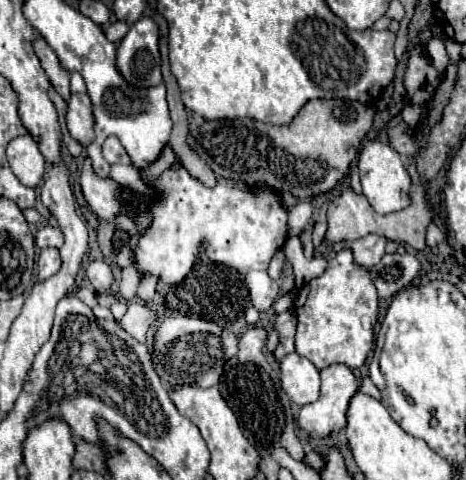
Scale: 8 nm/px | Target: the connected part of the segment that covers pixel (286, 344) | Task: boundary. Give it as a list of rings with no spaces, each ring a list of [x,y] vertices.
[[[286,311],[280,313],[276,317],[276,329],[280,331],[280,345],[274,351],[276,361],[282,361],[282,357],[286,357],[286,353],[294,351],[294,333],[296,333],[296,317],[294,313]]]

